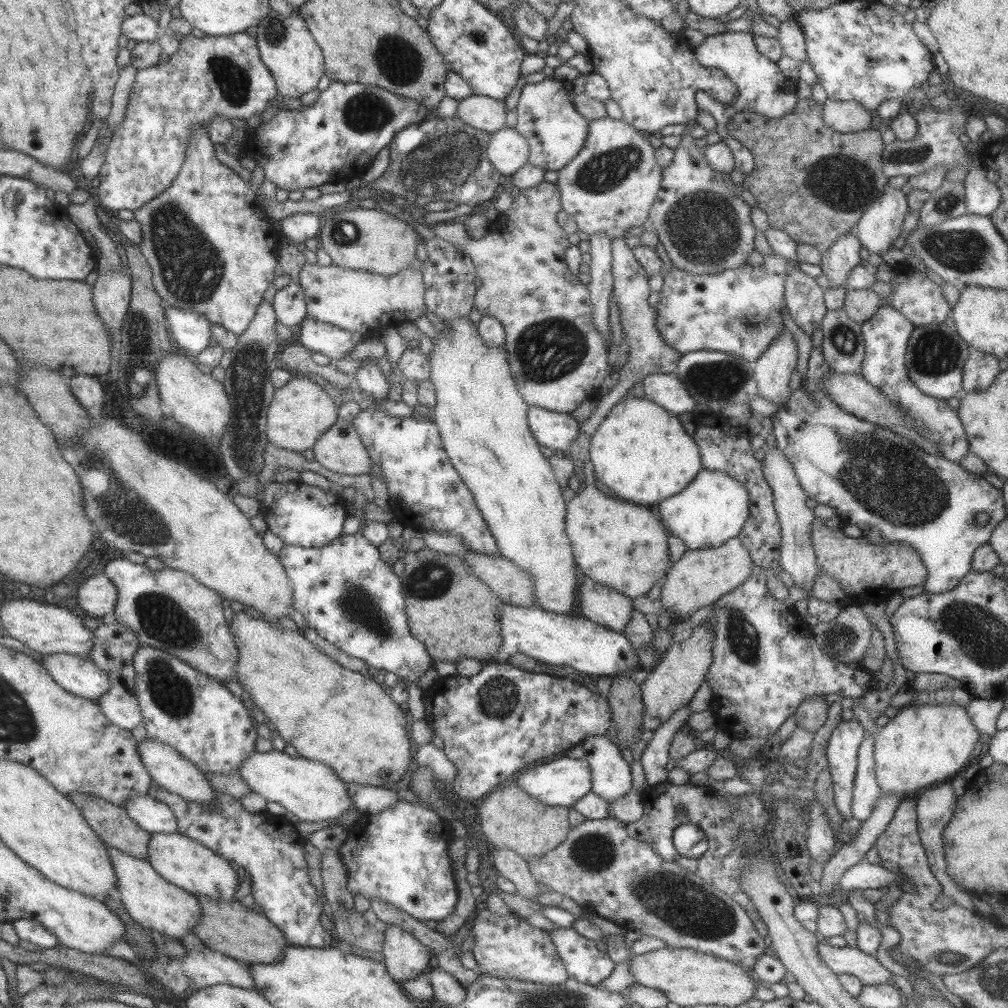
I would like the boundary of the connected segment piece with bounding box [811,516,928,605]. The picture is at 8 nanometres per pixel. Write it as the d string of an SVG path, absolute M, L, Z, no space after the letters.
M816 516L812 525L811 543L817 556L817 565L820 571L827 572L838 580L847 596L856 596L864 604L879 604L883 601L884 594L892 594L912 586L924 586L926 583L926 565L920 553L907 542L884 541L883 544L874 544L864 536L847 536L843 527L838 530L830 529L825 521Z

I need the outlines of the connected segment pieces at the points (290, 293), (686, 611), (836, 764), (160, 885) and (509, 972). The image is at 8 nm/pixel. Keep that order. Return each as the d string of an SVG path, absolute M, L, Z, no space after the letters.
M292 280L281 290L277 290L272 302L277 320L293 330L299 330L299 324L308 317L303 286L298 280Z
M738 537L729 538L722 546L718 546L718 548L687 549L665 574L666 580L663 582L664 586L662 587L660 600L669 614L674 613L686 620L697 610L712 605L713 602L720 600L724 594L728 594L728 592L736 590L738 586L742 586L742 583L750 578L755 568L757 567L753 563L748 549Z
M857 719L842 720L834 728L827 746L827 769L833 780L834 802L845 820L853 818L857 754L866 733Z
M108 846L107 851L114 865L117 880L116 896L121 899L128 914L136 922L146 930L157 930L166 936L177 938L180 942L187 932L193 933L193 926L197 925L201 917L201 908L196 896L168 882L146 860L140 860L113 846Z
M488 907L476 911L476 918L469 932L463 936L471 936L473 945L471 953L477 962L476 970L500 978L509 976L524 982L538 984L562 984L568 980L569 974L558 951L550 931L530 925L525 918L508 912L504 916L494 914Z

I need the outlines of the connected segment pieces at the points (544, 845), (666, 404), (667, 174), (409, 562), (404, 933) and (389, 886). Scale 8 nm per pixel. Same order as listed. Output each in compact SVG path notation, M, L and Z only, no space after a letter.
M517 783L498 786L478 803L480 826L487 840L500 850L513 850L528 859L540 858L560 846L570 832L568 807L554 807L532 798Z
M676 373L649 374L642 382L646 399L674 415L684 414L684 412L693 414L697 402L690 396Z
M697 120L694 122L685 123L685 130L682 135L682 142L678 144L678 148L675 149L675 154L672 159L672 164L670 166L666 166L663 168L664 174L662 174L662 184L660 184L660 190L657 192L656 198L650 207L648 213L648 221L647 227L650 230L656 232L659 237L659 242L662 243L662 246L666 249L668 253L668 257L670 257L671 263L673 267L676 267L680 270L686 270L692 274L700 275L700 274L718 274L724 270L734 270L735 268L742 268L747 265L748 255L755 250L754 247L754 239L758 232L758 230L754 227L752 223L752 218L750 217L750 210L752 210L752 206L748 205L742 199L742 187L741 184L734 184L732 180L730 180L729 176L726 174L718 174L716 170L712 170L710 166L708 166L708 162L706 162L706 157L704 156L704 149L699 148L694 144L694 138L692 138L692 127L694 127L697 123Z
M424 547L418 551L406 550L402 562L405 563L405 571L400 578L410 631L428 648L432 660L446 660L454 664L465 657L485 663L486 660L493 661L502 644L498 608L504 602L498 595L486 583L476 579L458 555L448 555Z
M384 924L384 930L385 939L380 951L388 974L398 983L426 975L430 969L428 962L433 957L431 949L401 926Z
M400 799L393 807L385 807L376 814L368 813L366 828L354 828L360 834L350 834L337 848L346 865L348 880L347 887L353 894L359 894L370 900L389 902L396 908L404 910L420 921L440 921L454 912L458 902L458 887L454 877L453 861L450 859L448 848L454 840L450 823L438 816L432 808L428 809L419 803Z

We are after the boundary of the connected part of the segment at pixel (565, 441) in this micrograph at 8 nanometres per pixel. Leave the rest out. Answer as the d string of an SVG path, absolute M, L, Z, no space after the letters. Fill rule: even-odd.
M529 406L527 421L534 438L555 453L568 453L581 429L570 413L554 412L541 406Z

